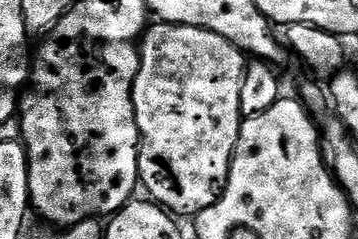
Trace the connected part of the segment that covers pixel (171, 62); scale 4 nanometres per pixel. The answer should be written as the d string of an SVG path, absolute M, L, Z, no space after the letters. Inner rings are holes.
M162 21L153 25L140 39L141 67L133 85L141 133L139 182L160 207L177 216L195 216L216 204L229 178L243 121L241 85L247 58L210 30Z

